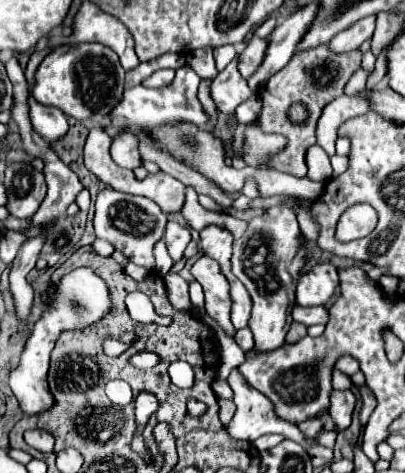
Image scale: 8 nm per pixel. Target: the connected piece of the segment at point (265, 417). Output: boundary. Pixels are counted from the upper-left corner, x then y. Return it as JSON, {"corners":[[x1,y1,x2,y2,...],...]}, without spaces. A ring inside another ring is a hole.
{"corners":[[234,369,228,377,228,383,232,387,232,393,234,393,234,405,236,405,236,411,238,411,238,419,232,419,228,425,226,425,226,431,232,439,246,439,246,441,254,441,266,433,280,433,284,435,286,439,292,439,296,443,300,443,304,449,312,447,316,443,314,437,306,437,296,425,288,425,288,421,280,421,280,417,276,417,272,413,272,403,262,395,262,393,256,393,256,389,248,387,246,381,240,377,238,369]]}

